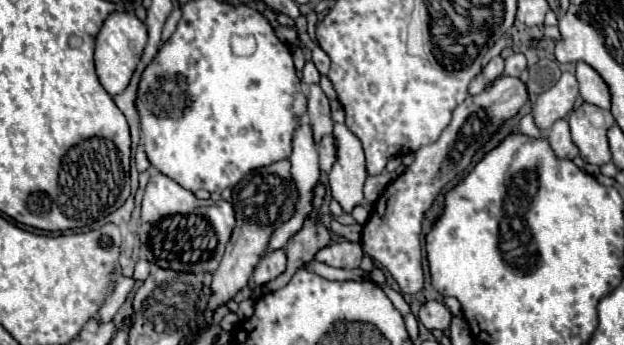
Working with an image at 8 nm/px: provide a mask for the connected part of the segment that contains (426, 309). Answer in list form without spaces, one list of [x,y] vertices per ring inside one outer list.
[[[426,301],[422,307],[420,307],[420,321],[424,323],[426,329],[448,329],[450,327],[450,311],[446,305],[438,303],[438,301]]]

